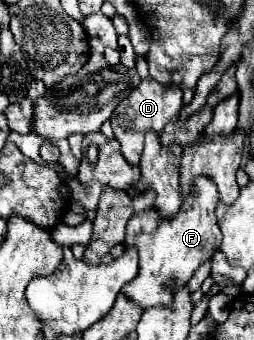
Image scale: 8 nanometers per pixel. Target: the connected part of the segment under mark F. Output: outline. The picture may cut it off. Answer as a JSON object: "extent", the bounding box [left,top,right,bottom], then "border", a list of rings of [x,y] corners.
{"extent":[123,175,221,309],"border":[[[201,175],[193,181],[191,193],[185,197],[179,213],[173,217],[161,217],[155,207],[147,211],[139,211],[129,219],[125,245],[135,245],[139,249],[139,273],[129,285],[125,285],[123,293],[139,303],[143,309],[153,305],[169,305],[173,301],[171,291],[163,287],[163,283],[171,277],[177,279],[177,285],[183,285],[191,279],[199,265],[203,265],[209,257],[213,257],[215,249],[221,243],[221,231],[215,219],[215,207],[219,203],[217,185],[213,179]]]}

